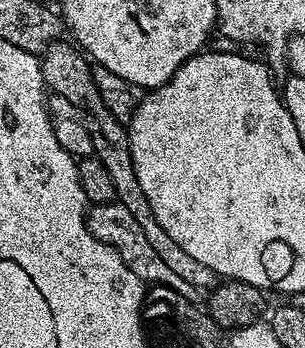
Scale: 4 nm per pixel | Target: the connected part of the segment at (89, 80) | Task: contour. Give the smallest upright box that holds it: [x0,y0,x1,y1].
[41,42,219,290]

